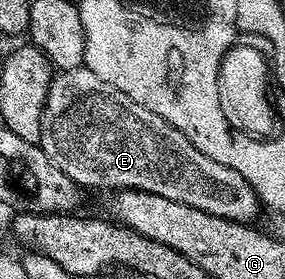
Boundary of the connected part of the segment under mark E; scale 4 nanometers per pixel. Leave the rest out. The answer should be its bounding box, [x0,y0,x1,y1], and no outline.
[38,68,261,223]

